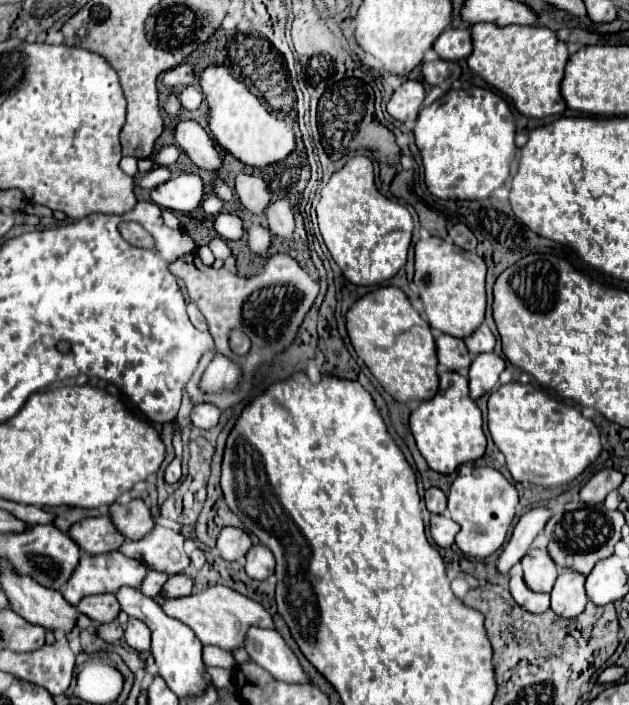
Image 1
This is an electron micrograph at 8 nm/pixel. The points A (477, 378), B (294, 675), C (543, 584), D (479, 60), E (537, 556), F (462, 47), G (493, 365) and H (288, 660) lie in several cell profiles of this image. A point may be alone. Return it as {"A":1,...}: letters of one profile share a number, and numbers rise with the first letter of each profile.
{"A":1,"B":2,"C":3,"D":4,"E":3,"F":5,"G":1,"H":2}

